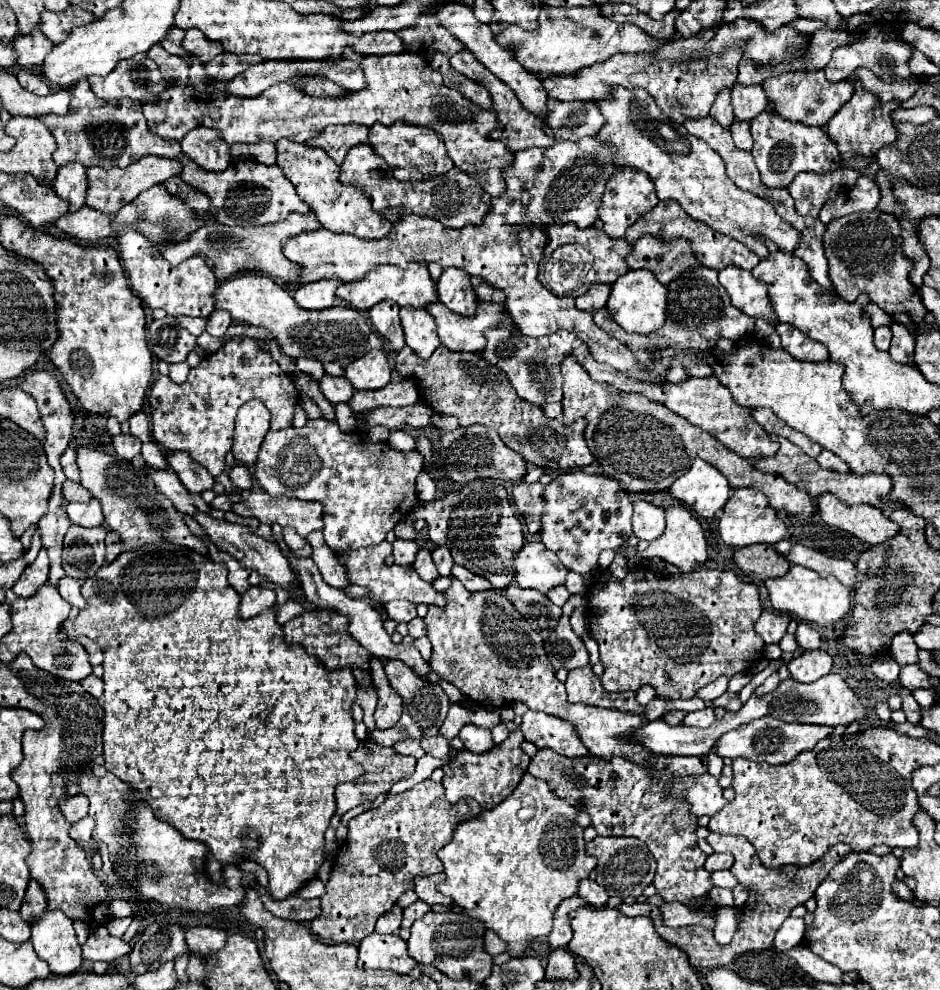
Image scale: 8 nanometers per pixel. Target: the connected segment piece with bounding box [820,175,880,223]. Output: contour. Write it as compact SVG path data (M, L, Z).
M858 177L856 185L850 188L850 193L840 195L834 201L824 203L820 211L820 221L830 223L836 217L844 217L848 213L872 211L880 201L880 189L872 177Z

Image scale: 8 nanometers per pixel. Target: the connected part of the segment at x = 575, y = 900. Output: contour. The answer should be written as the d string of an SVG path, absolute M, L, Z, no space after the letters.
M576 895L576 897L564 899L564 901L560 903L560 907L556 909L554 927L552 927L552 933L548 935L550 947L554 947L554 949L556 949L556 947L568 947L568 943L570 943L570 939L572 939L572 927L570 927L570 923L568 923L568 913L574 911L576 907L588 907L588 903Z

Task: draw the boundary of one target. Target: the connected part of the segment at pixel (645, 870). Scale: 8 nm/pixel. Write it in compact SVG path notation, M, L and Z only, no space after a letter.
M596 837L586 843L586 853L598 859L596 865L596 883L606 889L608 895L616 897L638 897L642 895L644 887L652 883L654 871L656 871L656 861L652 859L652 853L648 847L636 839L636 837Z

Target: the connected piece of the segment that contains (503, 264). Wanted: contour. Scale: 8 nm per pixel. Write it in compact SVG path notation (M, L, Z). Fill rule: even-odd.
M594 137L554 143L548 149L518 151L514 153L514 161L502 171L506 181L504 193L490 199L490 211L480 225L468 223L462 229L450 229L438 219L406 215L400 223L392 225L390 233L382 239L358 239L354 235L336 235L326 229L318 229L284 241L284 255L302 267L302 277L298 283L294 283L294 289L302 287L304 283L318 281L324 271L328 271L328 277L354 281L364 277L374 265L396 265L406 269L406 265L412 261L422 265L434 261L442 269L456 267L470 277L478 275L494 289L504 291L506 309L524 335L542 337L558 329L572 331L590 347L590 353L596 361L608 363L624 375L646 381L642 371L636 367L636 357L626 351L620 341L612 339L606 331L600 331L600 327L592 323L592 315L576 311L572 297L556 297L538 281L538 263L543 259L543 250L548 243L544 225L594 225L606 181L616 171L620 171L620 167L612 163L612 147L596 141ZM522 191L526 191L532 199L528 205L522 205ZM516 227L530 229L530 233L524 237L516 231Z

